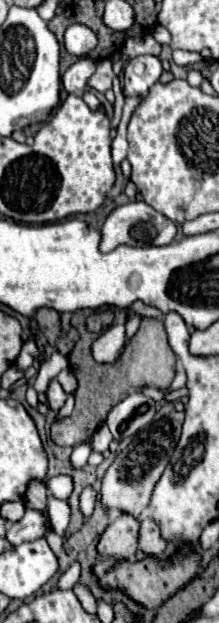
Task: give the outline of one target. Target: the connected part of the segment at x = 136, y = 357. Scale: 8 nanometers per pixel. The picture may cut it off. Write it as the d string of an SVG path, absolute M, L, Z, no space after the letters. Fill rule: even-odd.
M144 317L144 334L134 336L126 344L122 356L114 364L98 364L92 358L92 352L90 352L92 342L94 342L94 334L82 330L80 340L72 348L72 352L68 354L70 370L74 372L74 376L78 380L78 388L74 392L76 394L74 412L68 418L62 418L60 422L56 420L52 424L52 440L58 446L78 446L78 444L90 440L92 434L96 432L96 428L106 420L110 408L114 404L118 404L122 398L126 398L126 394L130 390L134 390L138 386L144 386L144 384L154 384L158 388L168 388L172 378L174 378L176 354L172 354L172 348L168 346L162 320Z

